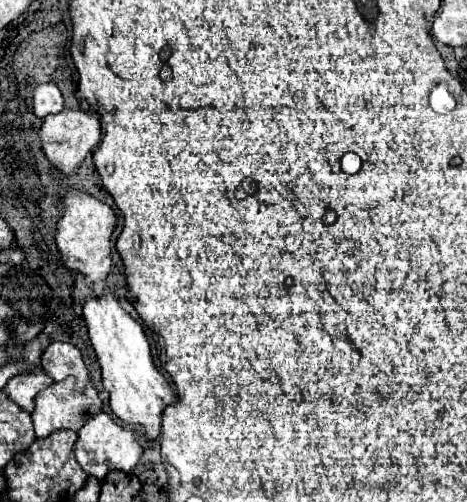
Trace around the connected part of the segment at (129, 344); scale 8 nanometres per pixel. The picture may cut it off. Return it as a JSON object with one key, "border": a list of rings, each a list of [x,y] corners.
{"border":[[[105,288],[101,298],[87,300],[83,306],[83,316],[87,320],[89,338],[101,364],[103,386],[111,394],[111,410],[125,424],[143,426],[145,438],[155,442],[161,434],[161,414],[167,406],[177,402],[177,394],[165,376],[155,368],[143,328],[121,308],[111,288]]]}

